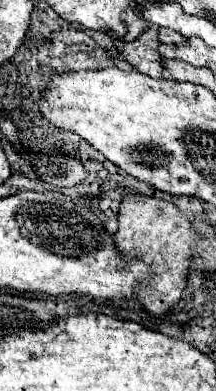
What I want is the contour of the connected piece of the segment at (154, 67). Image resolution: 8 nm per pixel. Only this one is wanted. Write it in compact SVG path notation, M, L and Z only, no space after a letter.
M149 23L149 29L143 31L135 41L131 43L121 43L115 41L115 45L121 49L125 59L141 73L149 77L165 77L165 67L163 67L163 57L159 55L159 27Z

